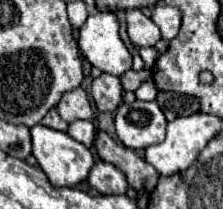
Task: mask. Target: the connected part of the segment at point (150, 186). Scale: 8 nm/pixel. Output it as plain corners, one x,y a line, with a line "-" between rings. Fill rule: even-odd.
98,131
96,139
94,139
94,147
96,153
100,155
102,161
116,165
128,179
128,185
132,189
146,189
148,193
154,191
156,183
158,183
158,173
152,165
148,165
142,157
138,157
132,149
116,143
110,139
108,133

